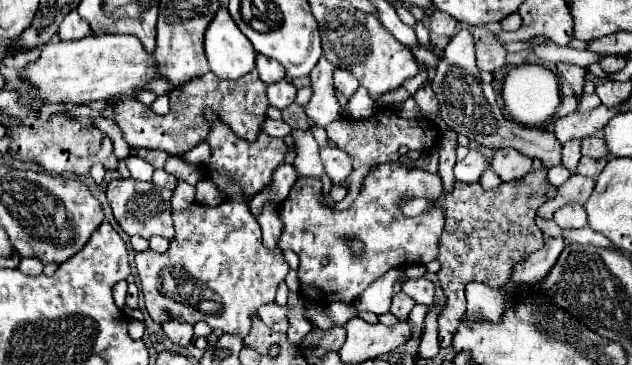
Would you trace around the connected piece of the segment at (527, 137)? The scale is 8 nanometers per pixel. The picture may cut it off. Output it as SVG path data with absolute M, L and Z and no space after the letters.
M459 30L443 50L431 88L439 100L439 116L457 134L463 134L471 142L477 142L487 148L515 148L525 156L537 156L549 168L561 164L561 146L553 132L519 126L503 118L493 86L481 82L479 68L475 64L475 40L469 30Z

